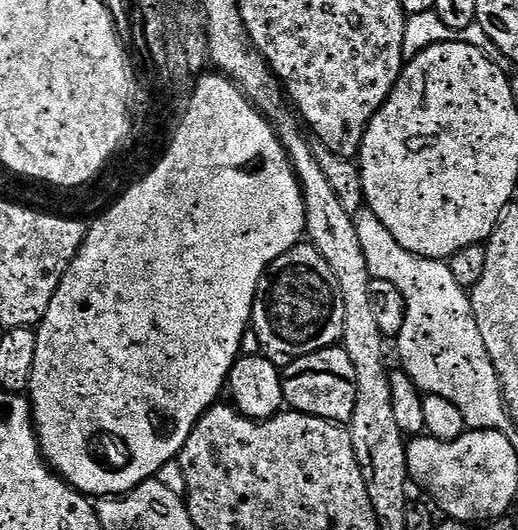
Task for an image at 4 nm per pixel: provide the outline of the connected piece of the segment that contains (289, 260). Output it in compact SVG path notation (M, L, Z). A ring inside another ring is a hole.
M311 243L290 247L270 262L256 288L251 332L256 332L259 352L277 367L319 349L331 349L343 338L343 307L330 264Z

